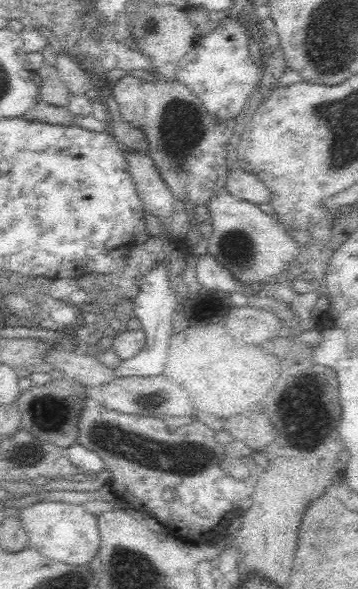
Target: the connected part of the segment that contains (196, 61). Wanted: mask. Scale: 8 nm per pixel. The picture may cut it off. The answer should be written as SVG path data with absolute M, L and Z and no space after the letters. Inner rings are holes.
M229 17L221 21L221 28L199 37L195 47L187 52L177 64L174 73L178 83L193 90L211 116L223 120L235 118L248 104L258 89L261 66L257 66L249 56L247 34L236 21Z

